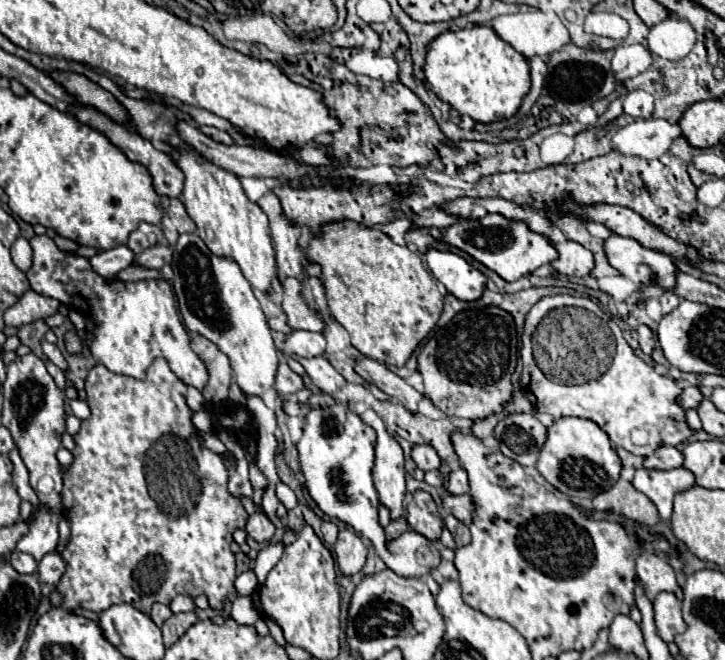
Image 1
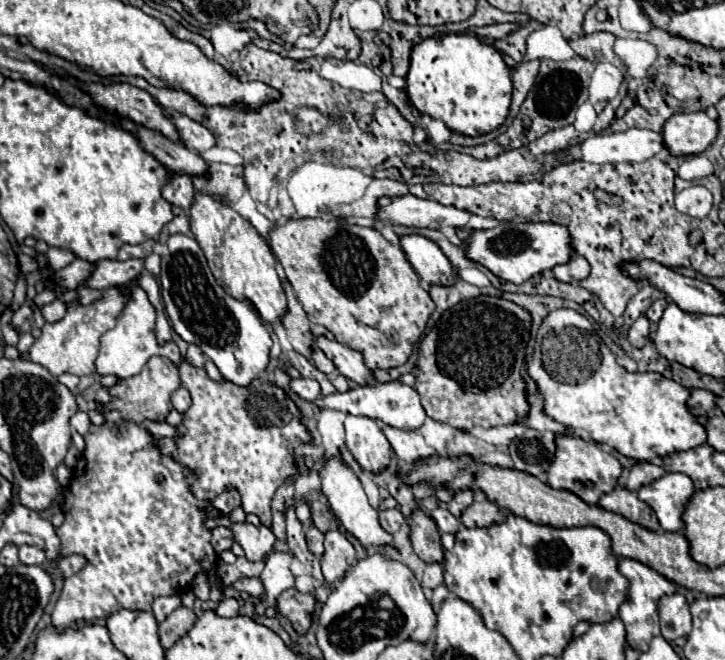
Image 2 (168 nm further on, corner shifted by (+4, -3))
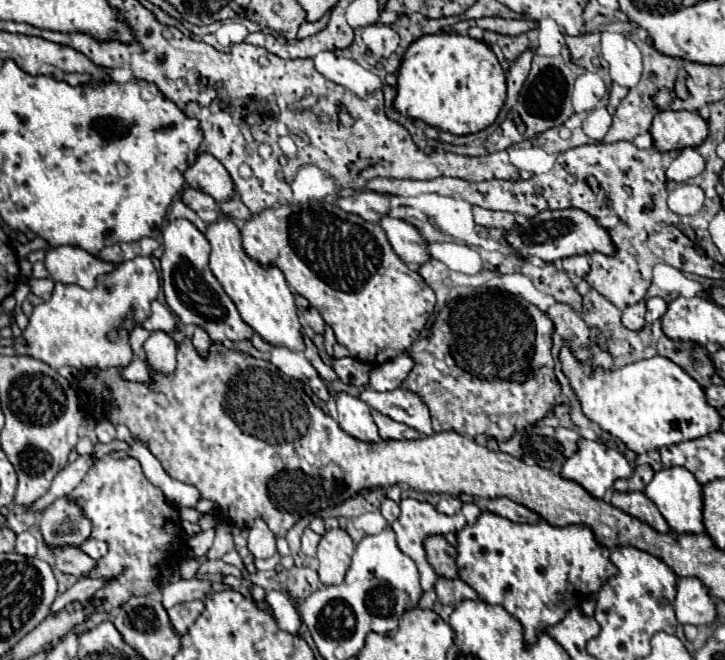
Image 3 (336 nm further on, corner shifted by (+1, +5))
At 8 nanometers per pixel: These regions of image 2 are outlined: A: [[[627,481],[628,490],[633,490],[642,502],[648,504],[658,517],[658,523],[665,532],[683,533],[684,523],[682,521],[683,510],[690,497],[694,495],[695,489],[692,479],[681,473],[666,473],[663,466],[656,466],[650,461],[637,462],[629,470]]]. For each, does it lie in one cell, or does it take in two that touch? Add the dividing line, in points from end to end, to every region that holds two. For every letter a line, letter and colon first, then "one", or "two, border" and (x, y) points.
A: two, border (666, 473), (647, 484), (641, 485), (635, 491)

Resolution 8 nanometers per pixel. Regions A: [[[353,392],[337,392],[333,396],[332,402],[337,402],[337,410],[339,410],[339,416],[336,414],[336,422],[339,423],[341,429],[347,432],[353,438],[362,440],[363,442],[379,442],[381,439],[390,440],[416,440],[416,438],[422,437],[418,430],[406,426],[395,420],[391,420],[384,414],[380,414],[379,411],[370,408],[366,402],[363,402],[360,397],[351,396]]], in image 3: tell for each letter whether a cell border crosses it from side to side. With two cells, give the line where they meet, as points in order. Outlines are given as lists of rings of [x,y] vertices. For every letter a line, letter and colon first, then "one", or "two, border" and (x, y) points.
A: two, border (371, 408), (370, 415), (381, 438)

